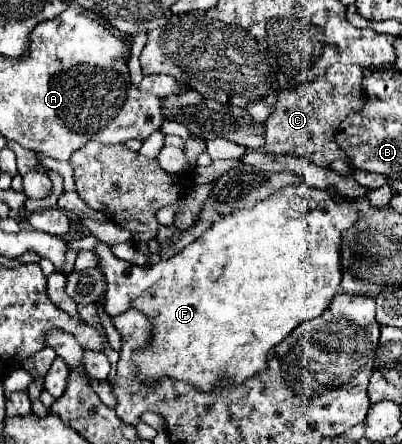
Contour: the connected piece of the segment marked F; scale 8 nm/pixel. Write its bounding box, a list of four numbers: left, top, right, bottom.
[95,185,359,391]

